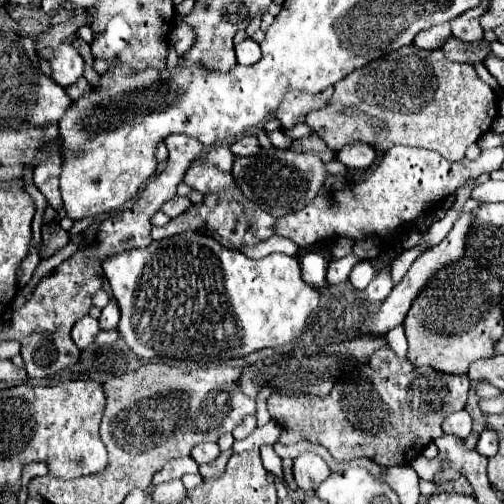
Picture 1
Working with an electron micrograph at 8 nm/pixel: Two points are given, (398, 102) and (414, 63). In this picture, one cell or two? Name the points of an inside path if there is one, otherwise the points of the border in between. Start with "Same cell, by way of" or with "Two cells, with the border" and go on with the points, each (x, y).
Same cell, by way of (417, 82)

